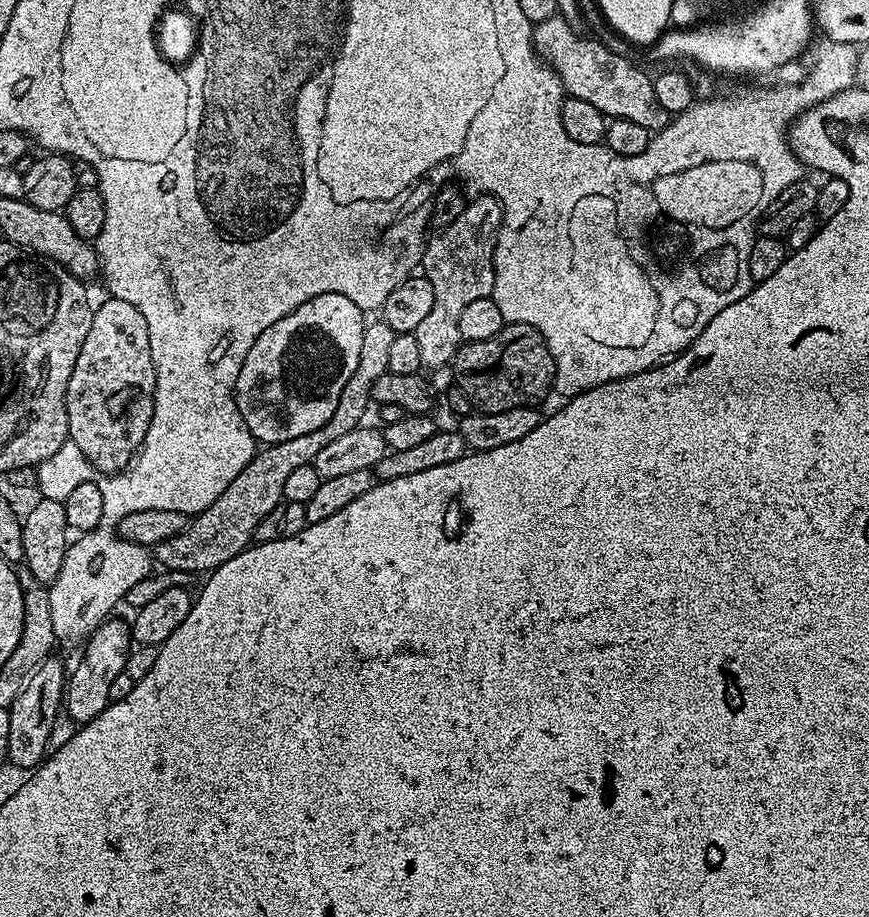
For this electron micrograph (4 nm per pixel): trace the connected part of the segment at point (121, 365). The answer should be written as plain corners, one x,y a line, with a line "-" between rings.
105,299
105,304
97,303
92,313
90,330
86,333
86,342
82,342
82,350
74,362
74,374
70,374
70,386
66,386
66,418
68,419
68,439
78,450
82,450
84,457
92,463
93,469
100,474
120,472
127,468
136,459
142,442
146,438
146,430
150,430
150,422
156,405
156,371
154,370
154,358
150,358
150,330
146,330
146,318
130,306
130,302

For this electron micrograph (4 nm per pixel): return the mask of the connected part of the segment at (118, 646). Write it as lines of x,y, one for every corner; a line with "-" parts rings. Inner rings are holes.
105,618
100,625
95,628
83,641
84,653
80,656
80,661
76,664
76,669
69,671
66,676
66,691
64,694
63,707
66,714
78,726
89,724
102,710
106,710
112,703
110,698
110,685
118,674
124,672
124,667
128,661
128,653
134,647
132,634
127,623
116,620
117,618

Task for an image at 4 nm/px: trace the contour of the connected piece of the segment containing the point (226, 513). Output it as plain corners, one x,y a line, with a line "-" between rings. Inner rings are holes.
383,318
369,319
364,325
362,355
358,358
358,367
354,369
354,374
350,374
350,382
342,386
342,398
338,402
338,410
330,414
330,422
299,438
261,447
253,460
244,467
242,474
238,474
238,478
234,478
234,482
230,482
230,486
226,486
226,490
218,494
216,501
189,519
182,534
155,545
155,563
172,572
210,574
218,566
222,566
222,562
230,562
234,554
242,554
242,550
250,547
256,539
258,524
284,500
282,485
286,483
286,477
297,466
313,463
318,450
323,450
330,442
343,438
345,434
350,434
350,430
365,423
364,415
367,414
368,407
373,407
374,404
374,382
378,382
378,378
382,378
382,374
388,371
390,342
394,342
396,335
398,333
390,330

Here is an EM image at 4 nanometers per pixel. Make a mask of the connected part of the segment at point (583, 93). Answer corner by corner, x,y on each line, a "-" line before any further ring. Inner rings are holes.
557,14
546,18
532,29
532,45
536,48
536,53
545,64
550,65
556,71
565,93
574,98
582,98
582,102
590,102
590,106
598,106
598,110
605,118
638,122
638,126
646,126
653,134
665,128
670,122
670,114
666,106
662,106
662,102
658,102
654,94
653,77
647,76
638,65
631,64
628,56
619,56
596,39
584,34
579,36
572,28
575,27
563,16

